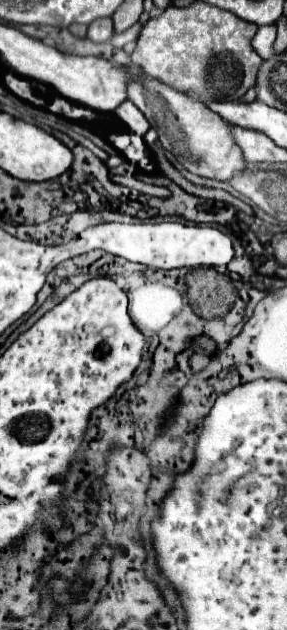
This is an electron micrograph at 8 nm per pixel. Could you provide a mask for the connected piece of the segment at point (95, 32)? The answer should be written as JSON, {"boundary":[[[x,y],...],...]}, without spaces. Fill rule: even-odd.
{"boundary":[[[109,17],[105,19],[97,19],[89,25],[89,31],[87,31],[87,39],[95,41],[95,43],[103,43],[103,41],[109,41],[113,37],[113,21]]]}

